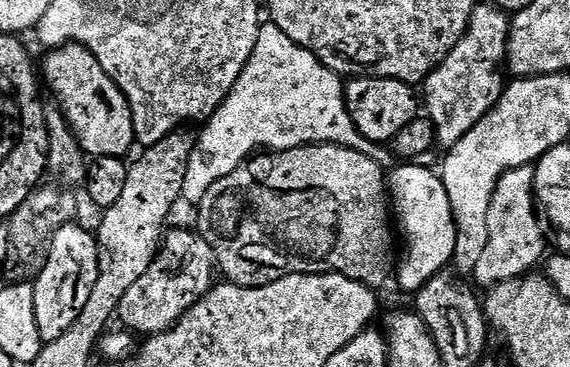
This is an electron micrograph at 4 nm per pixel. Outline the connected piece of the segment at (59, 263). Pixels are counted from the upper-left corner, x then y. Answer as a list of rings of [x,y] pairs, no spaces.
[[[71,223],[69,225],[62,225],[61,228],[59,228],[56,232],[52,234],[52,236],[47,239],[46,243],[43,245],[42,248],[42,262],[41,262],[41,269],[38,273],[38,275],[32,279],[32,284],[35,289],[35,303],[34,303],[34,315],[35,315],[35,323],[37,325],[37,328],[39,330],[39,333],[42,337],[43,342],[49,342],[52,340],[55,340],[58,338],[61,334],[66,332],[66,330],[71,326],[71,324],[74,322],[78,312],[79,308],[81,308],[84,304],[87,303],[87,300],[90,298],[90,291],[92,287],[95,286],[96,281],[99,278],[99,251],[98,251],[98,243],[97,238],[95,237],[95,234],[93,232],[88,233],[86,230],[76,226],[76,223]]]

